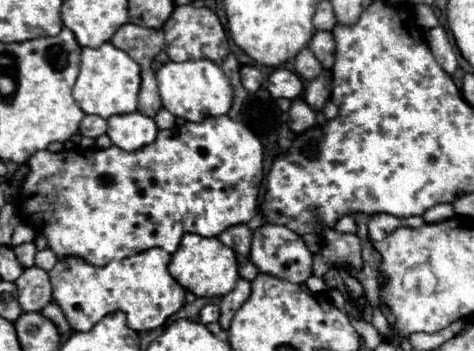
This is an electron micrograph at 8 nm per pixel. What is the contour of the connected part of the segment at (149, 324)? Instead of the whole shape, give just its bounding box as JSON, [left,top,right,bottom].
[49,247,185,331]

